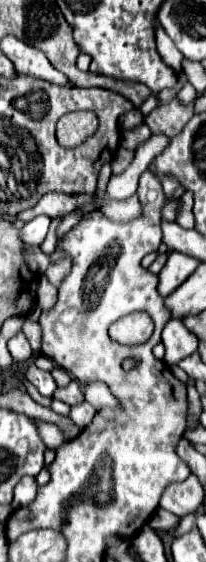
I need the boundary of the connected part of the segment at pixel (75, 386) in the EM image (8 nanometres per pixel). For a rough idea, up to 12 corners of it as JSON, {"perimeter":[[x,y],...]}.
{"perimeter":[[72,380],[56,388],[56,400],[76,406],[84,402],[82,386]]}

